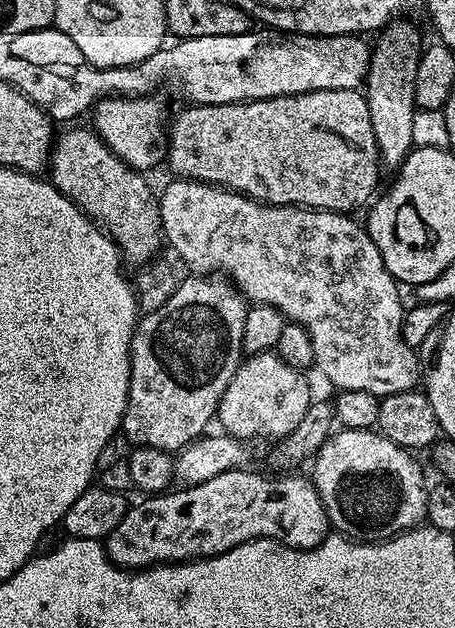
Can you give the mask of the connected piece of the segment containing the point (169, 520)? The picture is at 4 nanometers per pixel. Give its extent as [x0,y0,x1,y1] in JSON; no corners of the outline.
[104,469,331,569]

